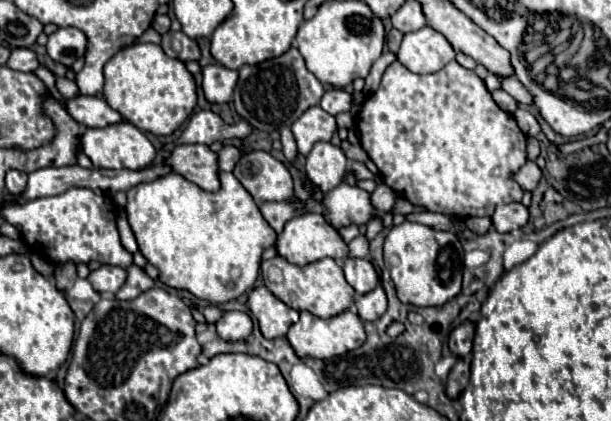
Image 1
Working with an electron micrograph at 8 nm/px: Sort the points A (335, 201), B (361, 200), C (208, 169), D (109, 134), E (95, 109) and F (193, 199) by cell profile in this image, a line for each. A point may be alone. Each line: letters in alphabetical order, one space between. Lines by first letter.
A B
C
D
E
F

